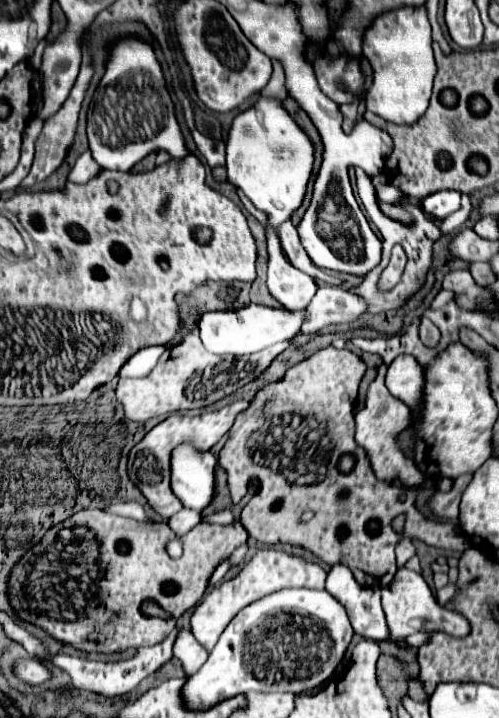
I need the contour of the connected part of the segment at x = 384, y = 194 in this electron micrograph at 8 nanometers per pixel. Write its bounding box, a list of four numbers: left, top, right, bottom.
[377,184,406,204]

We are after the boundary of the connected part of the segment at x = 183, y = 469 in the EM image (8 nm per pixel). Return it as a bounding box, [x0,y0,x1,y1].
[171,442,217,512]

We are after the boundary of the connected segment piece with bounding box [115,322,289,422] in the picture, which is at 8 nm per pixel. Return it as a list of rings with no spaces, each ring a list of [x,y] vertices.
[[[187,322],[181,342],[169,350],[169,360],[165,364],[157,364],[145,378],[121,378],[115,388],[117,400],[123,404],[125,416],[135,422],[145,422],[155,416],[169,416],[177,410],[203,408],[233,394],[239,386],[247,384],[249,380],[255,380],[271,364],[271,360],[275,360],[277,354],[281,354],[287,346],[289,342],[283,342],[247,356],[215,356],[203,348],[197,324]]]

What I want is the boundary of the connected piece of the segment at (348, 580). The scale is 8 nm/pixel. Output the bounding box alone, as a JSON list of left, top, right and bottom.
[327,564,389,640]

